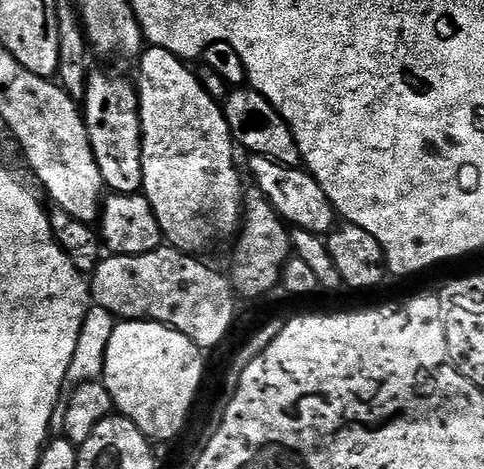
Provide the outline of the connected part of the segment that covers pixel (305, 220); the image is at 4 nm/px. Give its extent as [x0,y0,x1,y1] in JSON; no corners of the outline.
[247,155,336,236]

